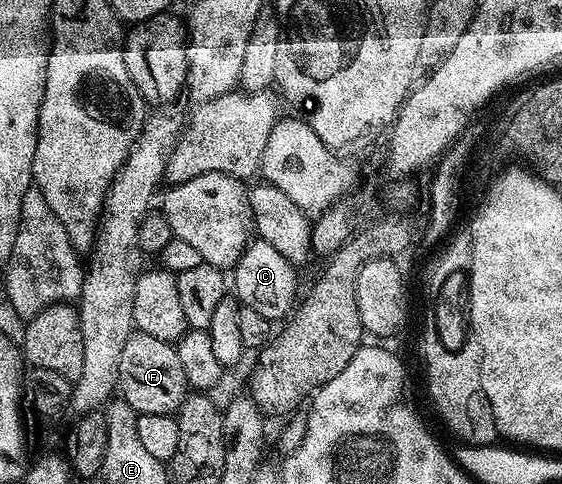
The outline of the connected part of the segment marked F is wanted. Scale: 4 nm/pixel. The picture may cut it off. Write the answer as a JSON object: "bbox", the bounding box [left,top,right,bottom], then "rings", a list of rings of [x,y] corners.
{"bbox":[118,330,188,415],"rings":[[[135,330],[124,344],[124,353],[120,353],[118,391],[121,402],[132,405],[139,415],[174,415],[181,411],[182,404],[188,398],[188,384],[184,369],[180,366],[177,346],[160,341],[160,337],[148,337],[148,333]]]}

